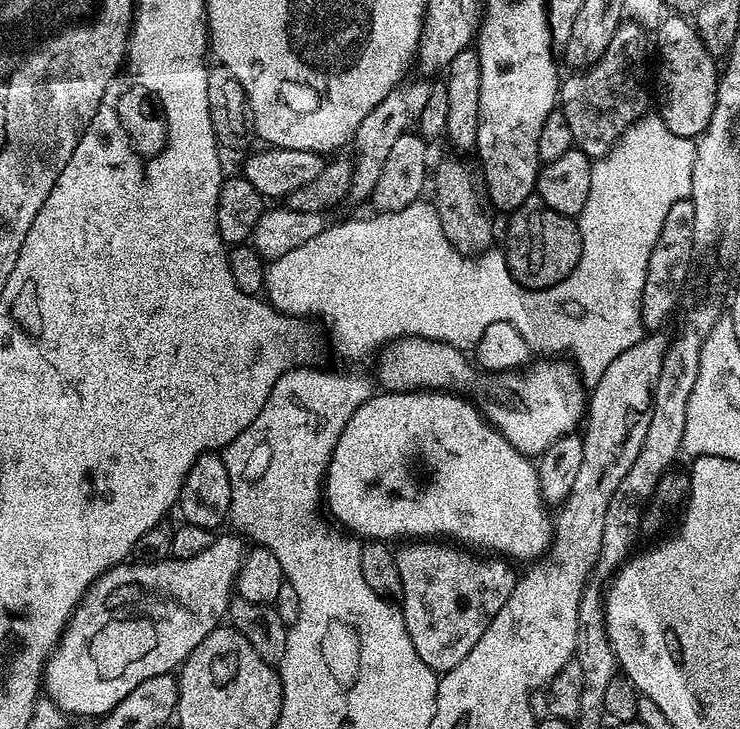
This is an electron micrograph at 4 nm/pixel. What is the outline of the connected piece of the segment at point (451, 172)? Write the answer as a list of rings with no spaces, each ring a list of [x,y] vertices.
[[[456,158],[460,160],[444,160],[434,168],[434,184],[436,180],[436,213],[438,222],[442,222],[442,234],[450,238],[452,245],[465,254],[479,254],[491,249],[492,244],[492,215],[494,209],[491,200],[488,199],[488,187],[484,181],[484,174],[480,171],[479,163],[468,161],[468,158]]]

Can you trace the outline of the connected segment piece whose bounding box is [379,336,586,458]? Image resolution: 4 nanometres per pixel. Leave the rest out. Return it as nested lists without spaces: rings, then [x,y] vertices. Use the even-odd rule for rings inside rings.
[[[417,336],[385,344],[379,356],[379,387],[383,391],[447,390],[467,394],[482,409],[488,423],[529,458],[539,457],[558,438],[575,433],[586,416],[586,385],[575,363],[564,358],[540,358],[523,370],[481,374],[461,349]]]

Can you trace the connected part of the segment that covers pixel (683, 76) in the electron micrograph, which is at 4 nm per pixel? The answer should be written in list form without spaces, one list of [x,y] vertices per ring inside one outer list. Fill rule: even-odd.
[[[672,14],[660,21],[654,32],[654,52],[660,55],[660,69],[655,69],[654,80],[660,83],[660,108],[658,115],[674,134],[689,138],[699,137],[714,114],[716,85],[718,83],[717,61],[708,53],[704,39],[696,31],[691,19]]]

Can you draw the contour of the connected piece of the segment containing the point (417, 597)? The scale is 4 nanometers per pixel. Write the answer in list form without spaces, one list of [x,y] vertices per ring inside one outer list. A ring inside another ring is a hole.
[[[408,542],[400,547],[395,549],[398,574],[402,578],[399,603],[410,642],[414,642],[418,658],[422,658],[433,672],[449,672],[474,650],[478,638],[486,634],[486,626],[490,626],[494,614],[506,606],[518,572],[507,559],[473,554],[444,542]]]

